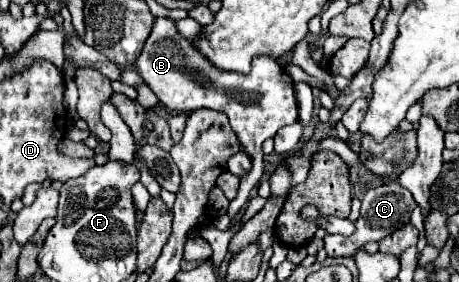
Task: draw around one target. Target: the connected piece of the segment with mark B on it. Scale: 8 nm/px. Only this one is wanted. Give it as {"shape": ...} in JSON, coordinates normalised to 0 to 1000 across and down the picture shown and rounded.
{"shape":[[[368,60],[338,67],[333,110],[320,131],[307,195],[294,209],[290,245],[333,316],[355,379],[394,401],[416,401],[425,387],[451,379],[486,394],[499,415],[503,457],[512,465],[529,535],[547,557],[547,606],[525,628],[516,699],[495,741],[495,762],[512,770],[538,720],[547,677],[560,663],[573,621],[569,507],[586,486],[599,486],[612,450],[647,429],[647,351],[638,323],[638,280],[621,259],[612,230],[603,230],[599,209],[582,195],[556,202],[547,216],[542,259],[486,252],[468,238],[447,195],[438,202],[438,181],[420,160],[420,145],[394,131],[381,74]]]}

